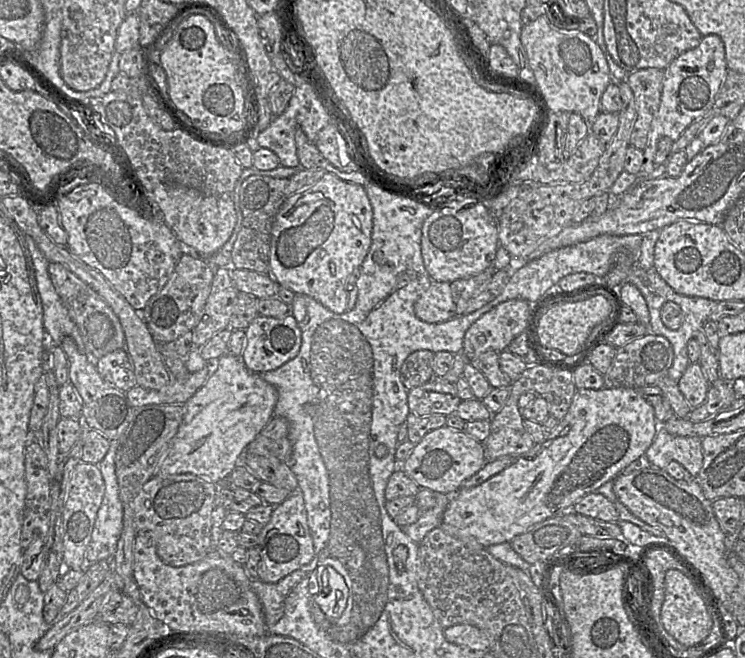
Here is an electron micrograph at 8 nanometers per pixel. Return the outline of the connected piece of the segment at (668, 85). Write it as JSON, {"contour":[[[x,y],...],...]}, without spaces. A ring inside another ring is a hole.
{"contour":[[[712,34],[703,36],[696,48],[685,51],[664,69],[659,109],[651,122],[646,147],[643,149],[645,161],[641,176],[665,176],[664,167],[660,170],[654,164],[658,140],[667,137],[676,141],[691,123],[707,112],[712,107],[727,72],[724,44],[719,36]]]}

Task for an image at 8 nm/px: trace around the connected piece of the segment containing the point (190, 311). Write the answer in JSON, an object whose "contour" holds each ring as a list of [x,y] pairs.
{"contour":[[[183,254],[165,286],[147,302],[141,313],[158,343],[176,340],[188,331],[193,331],[201,320],[211,292],[214,268],[202,258]]]}

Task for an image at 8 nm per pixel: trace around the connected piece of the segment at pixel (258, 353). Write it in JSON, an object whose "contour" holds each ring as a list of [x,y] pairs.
{"contour":[[[289,313],[283,318],[257,316],[245,330],[246,346],[241,359],[253,372],[265,373],[275,370],[296,357],[302,344],[302,333],[295,317]]]}

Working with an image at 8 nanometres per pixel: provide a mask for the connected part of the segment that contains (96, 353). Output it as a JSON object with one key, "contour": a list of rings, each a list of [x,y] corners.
{"contour":[[[49,262],[48,272],[68,315],[78,327],[84,352],[94,361],[118,349],[125,349],[125,332],[111,306],[90,285],[61,263]]]}

